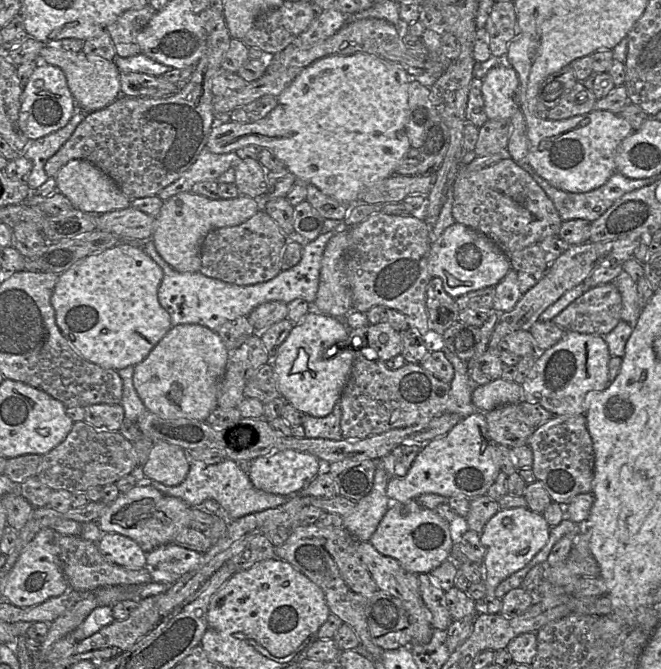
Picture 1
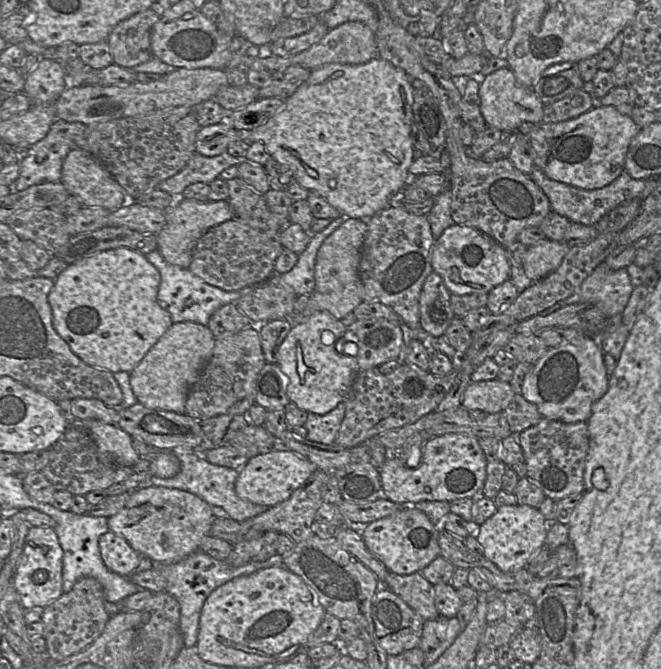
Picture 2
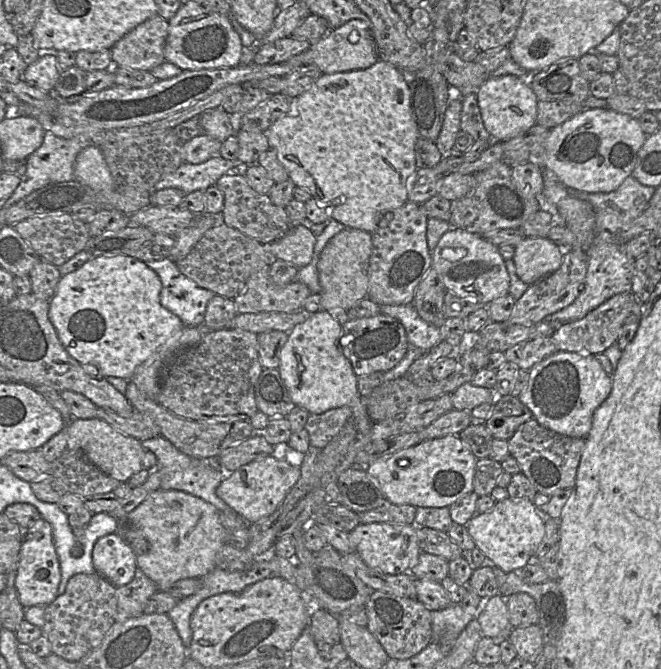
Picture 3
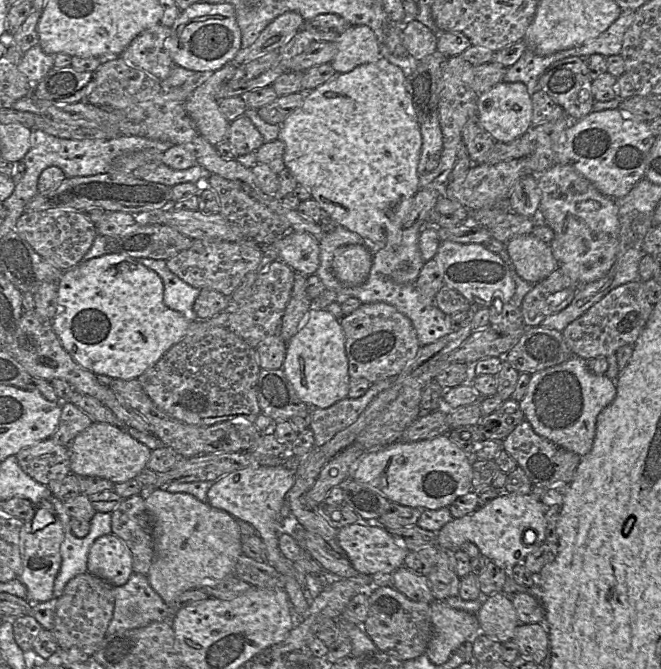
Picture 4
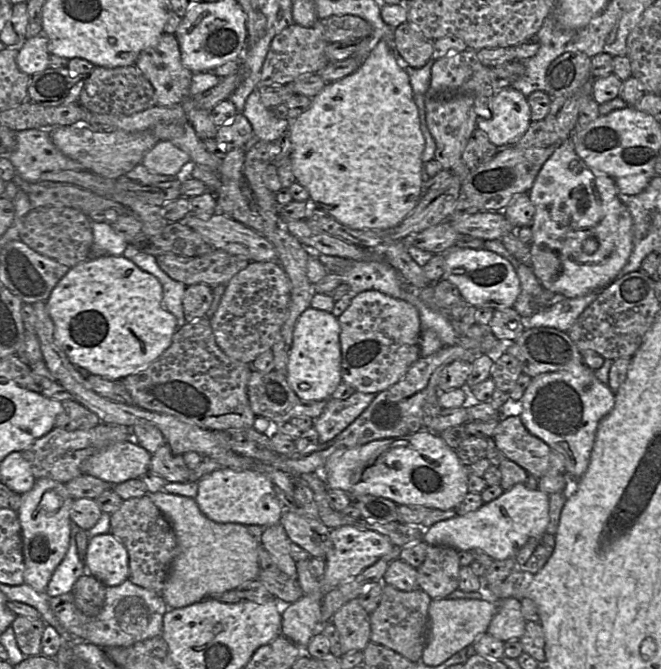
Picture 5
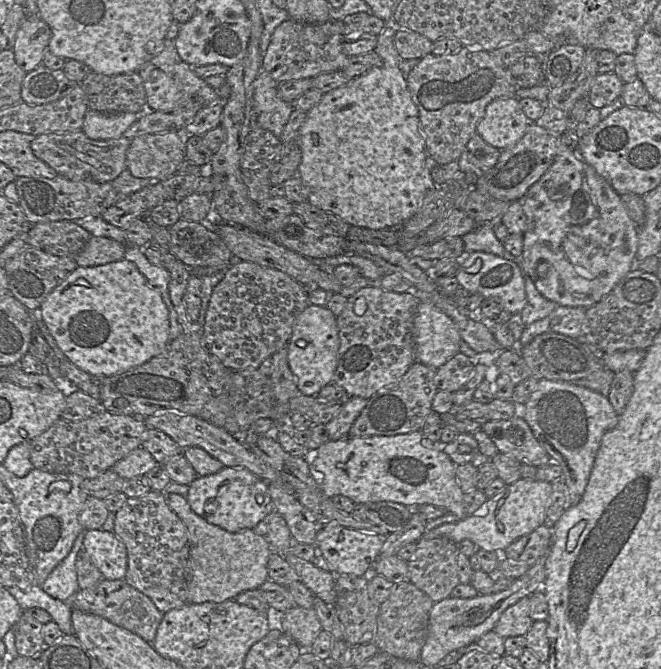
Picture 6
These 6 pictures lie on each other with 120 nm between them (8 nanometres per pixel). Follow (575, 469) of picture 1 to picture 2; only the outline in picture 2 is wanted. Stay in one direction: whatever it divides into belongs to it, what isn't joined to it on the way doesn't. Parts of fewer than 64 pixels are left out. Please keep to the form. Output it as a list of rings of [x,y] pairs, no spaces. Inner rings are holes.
[[[543,418],[536,424],[517,435],[524,463],[527,466],[527,477],[544,492],[546,497],[560,500],[570,494],[580,493],[584,490],[584,469],[589,447],[587,422],[563,423],[561,421]]]

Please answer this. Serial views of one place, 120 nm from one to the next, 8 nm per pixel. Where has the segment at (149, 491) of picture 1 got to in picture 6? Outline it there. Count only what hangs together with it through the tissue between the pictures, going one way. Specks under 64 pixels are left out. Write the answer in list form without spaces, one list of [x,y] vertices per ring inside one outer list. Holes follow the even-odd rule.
[[[170,493],[166,495],[166,499],[188,532],[187,603],[220,603],[234,599],[246,590],[259,588],[268,579],[267,565],[271,551],[264,536],[248,528],[232,533],[213,525],[197,515],[182,495]]]

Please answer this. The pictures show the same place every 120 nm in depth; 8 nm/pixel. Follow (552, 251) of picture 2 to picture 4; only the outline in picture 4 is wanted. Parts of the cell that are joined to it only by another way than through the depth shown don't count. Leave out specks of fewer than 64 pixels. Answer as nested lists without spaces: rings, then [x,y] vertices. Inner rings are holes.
[[[532,234],[520,235],[505,244],[518,275],[527,282],[538,283],[558,268],[550,244]]]

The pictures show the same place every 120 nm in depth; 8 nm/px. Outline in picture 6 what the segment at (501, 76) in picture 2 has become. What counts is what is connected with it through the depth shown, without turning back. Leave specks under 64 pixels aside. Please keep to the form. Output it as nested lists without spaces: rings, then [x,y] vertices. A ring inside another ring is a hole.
[[[498,98],[486,106],[476,126],[476,133],[486,143],[502,151],[513,147],[523,137],[531,122],[519,99]]]

